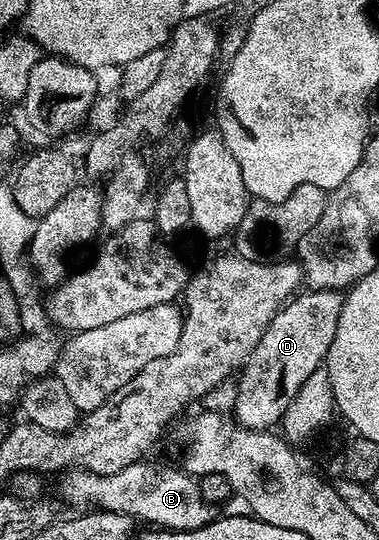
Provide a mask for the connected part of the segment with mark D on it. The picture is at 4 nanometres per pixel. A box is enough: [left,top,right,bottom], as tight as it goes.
[231,288,343,430]

